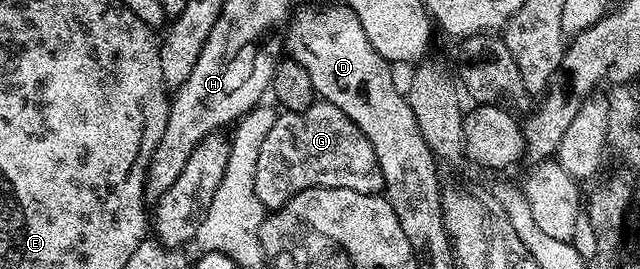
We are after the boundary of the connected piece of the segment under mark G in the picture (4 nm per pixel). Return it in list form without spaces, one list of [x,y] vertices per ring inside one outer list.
[[[324,100],[314,101],[313,106],[301,114],[278,113],[271,124],[271,132],[267,132],[263,139],[259,160],[255,163],[255,196],[259,196],[262,207],[269,212],[278,210],[307,188],[347,188],[351,192],[373,196],[384,184],[371,140],[367,140],[365,133],[346,114],[339,112],[339,108]]]

